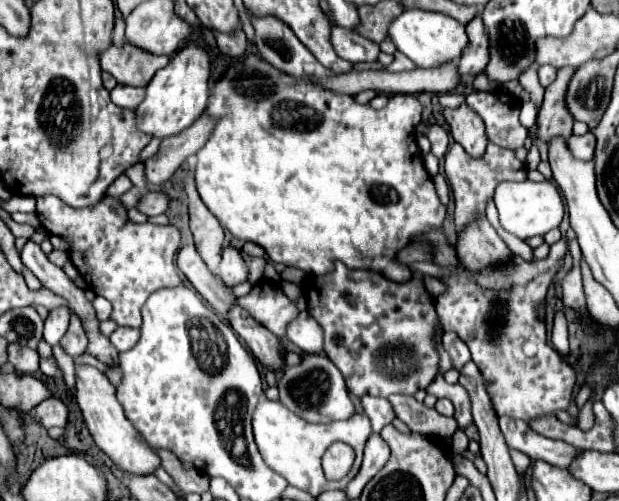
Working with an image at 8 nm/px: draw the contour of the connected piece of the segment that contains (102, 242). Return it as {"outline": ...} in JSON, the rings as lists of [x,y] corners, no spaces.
{"outline":[[[40,196],[38,200],[38,208],[36,208],[36,216],[40,218],[42,226],[46,232],[62,236],[68,240],[70,244],[70,260],[76,266],[76,270],[80,272],[80,276],[86,280],[86,284],[90,284],[92,292],[98,296],[104,296],[106,300],[112,302],[112,320],[118,322],[118,326],[130,326],[130,328],[138,328],[142,318],[140,318],[140,308],[144,306],[146,298],[160,288],[168,288],[168,286],[178,286],[180,280],[180,272],[176,268],[176,254],[180,250],[180,230],[176,226],[156,226],[156,224],[136,224],[132,220],[128,220],[126,208],[118,198],[112,196],[104,196],[100,202],[96,202],[96,206],[86,206],[84,210],[76,210],[64,202],[60,202],[60,198],[56,196]]]}

